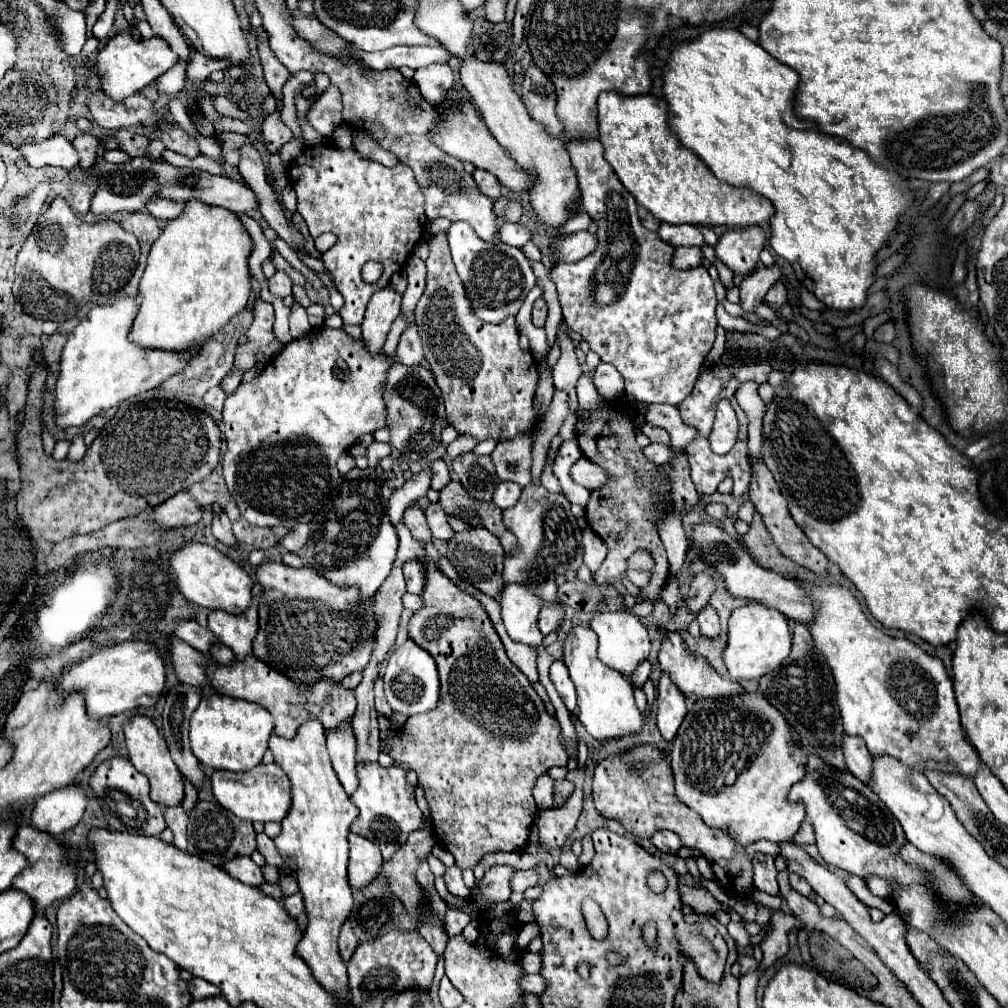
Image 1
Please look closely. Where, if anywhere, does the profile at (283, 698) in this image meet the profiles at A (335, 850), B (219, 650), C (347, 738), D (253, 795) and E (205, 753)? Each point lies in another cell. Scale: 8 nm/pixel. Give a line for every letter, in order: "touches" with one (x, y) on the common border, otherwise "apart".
A: touches (302, 724)
B: touches (223, 664)
C: touches (338, 726)
D: apart
E: touches (251, 702)

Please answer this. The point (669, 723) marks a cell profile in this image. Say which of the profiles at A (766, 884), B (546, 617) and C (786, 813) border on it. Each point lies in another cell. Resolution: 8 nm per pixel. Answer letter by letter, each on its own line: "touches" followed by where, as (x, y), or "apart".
A: apart
B: apart
C: touches (678, 728)

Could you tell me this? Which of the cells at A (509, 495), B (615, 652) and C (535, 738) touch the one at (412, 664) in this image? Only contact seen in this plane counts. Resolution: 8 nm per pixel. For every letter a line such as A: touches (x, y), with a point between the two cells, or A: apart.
A: apart
B: apart
C: touches (438, 676)

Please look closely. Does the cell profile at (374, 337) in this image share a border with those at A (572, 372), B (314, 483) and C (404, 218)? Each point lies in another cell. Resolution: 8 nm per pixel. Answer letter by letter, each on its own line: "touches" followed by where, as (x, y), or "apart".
A: apart
B: touches (368, 348)
C: touches (377, 291)

